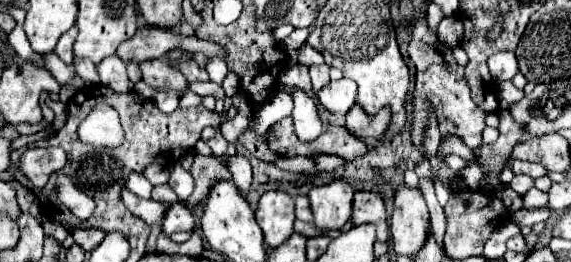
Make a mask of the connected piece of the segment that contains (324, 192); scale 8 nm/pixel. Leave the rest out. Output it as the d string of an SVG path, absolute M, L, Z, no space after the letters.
M335 179L329 185L313 187L309 191L309 201L315 215L315 225L321 229L341 229L351 217L353 193L353 187L343 179Z

